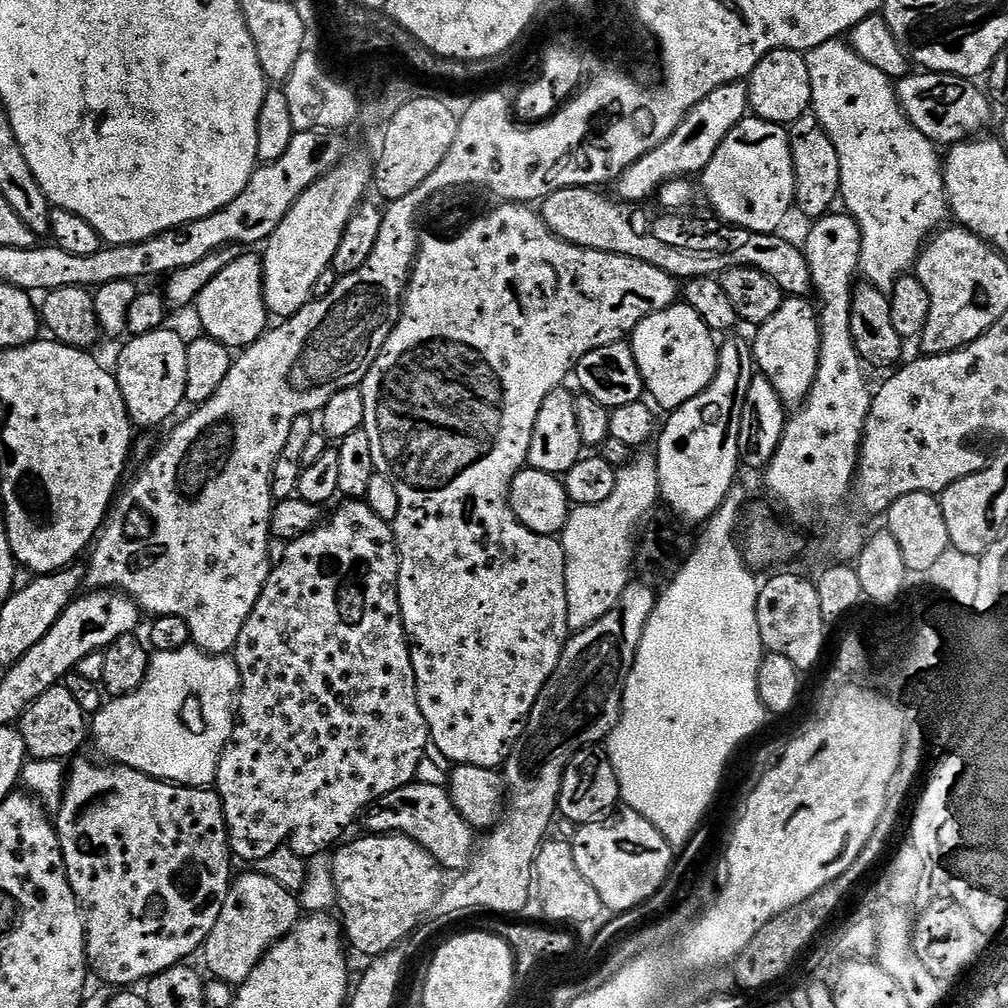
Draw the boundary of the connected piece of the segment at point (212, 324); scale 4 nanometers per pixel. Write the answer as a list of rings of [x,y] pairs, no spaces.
[[[242,254],[218,278],[202,290],[194,305],[203,335],[217,340],[229,350],[243,350],[263,336],[270,324],[270,313],[264,305],[264,262],[259,255]]]

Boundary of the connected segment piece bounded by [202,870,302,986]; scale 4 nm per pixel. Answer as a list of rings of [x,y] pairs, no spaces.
[[[249,870],[235,877],[226,894],[222,914],[214,922],[214,930],[206,938],[202,949],[204,964],[218,980],[239,986],[258,966],[258,962],[273,948],[294,925],[302,919],[302,909],[297,893],[286,886],[278,886],[274,878]]]

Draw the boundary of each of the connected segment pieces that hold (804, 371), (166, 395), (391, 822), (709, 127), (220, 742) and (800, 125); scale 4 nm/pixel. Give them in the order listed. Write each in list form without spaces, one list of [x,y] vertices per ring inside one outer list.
[[[786,298],[782,306],[778,306],[778,314],[770,318],[755,329],[756,340],[751,341],[754,364],[758,367],[759,375],[764,376],[774,386],[778,398],[786,406],[799,406],[810,394],[814,386],[814,378],[818,374],[818,362],[820,361],[820,317],[817,309],[808,305],[804,298]]]
[[[165,326],[150,334],[132,336],[129,344],[120,352],[120,361],[114,367],[114,375],[122,390],[122,398],[128,407],[133,425],[152,428],[164,424],[185,403],[186,350],[185,337],[171,332]]]
[[[413,782],[375,800],[363,813],[362,824],[372,834],[408,836],[422,845],[441,868],[452,874],[459,873],[468,867],[477,847],[477,837],[472,837],[475,836],[474,830],[468,825],[466,818],[458,814],[452,796],[443,783],[420,783]]]
[[[737,82],[718,86],[714,94],[702,98],[698,106],[689,110],[678,130],[674,130],[674,134],[670,134],[670,138],[666,138],[662,146],[650,150],[650,154],[634,162],[634,166],[630,166],[621,174],[618,181],[619,199],[633,202],[632,200],[644,200],[647,196],[655,197],[666,182],[695,177],[695,172],[696,175],[703,173],[710,158],[718,154],[718,146],[722,146],[726,134],[730,134],[730,130],[734,130],[734,126],[738,126],[738,122],[742,122],[749,112],[747,83]]]
[[[189,646],[173,652],[157,652],[148,661],[148,678],[142,682],[137,692],[131,692],[129,696],[118,696],[109,699],[99,712],[90,720],[90,740],[96,743],[96,748],[101,752],[105,761],[114,764],[125,764],[134,770],[138,770],[147,776],[153,776],[159,780],[167,780],[173,784],[183,784],[189,788],[202,788],[211,785],[216,778],[216,767],[220,761],[222,750],[232,733],[234,723],[234,697],[240,686],[240,671],[236,669],[236,661],[231,655],[214,656],[200,651],[195,646]]]
[[[807,114],[792,122],[788,128],[790,154],[794,162],[794,178],[796,179],[796,203],[804,216],[819,218],[833,211],[840,194],[840,167],[838,166],[838,150],[834,150],[834,142],[830,142],[830,134],[818,122],[814,114]]]

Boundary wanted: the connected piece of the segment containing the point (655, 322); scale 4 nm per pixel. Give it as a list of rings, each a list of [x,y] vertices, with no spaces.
[[[683,302],[642,318],[632,332],[630,343],[647,395],[652,395],[665,410],[682,406],[702,394],[716,373],[717,337],[698,313]]]

